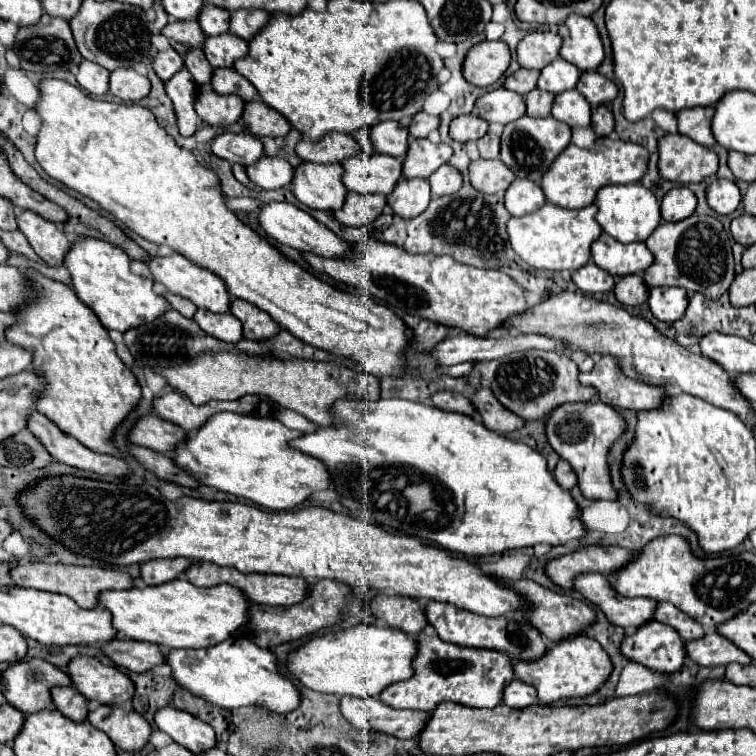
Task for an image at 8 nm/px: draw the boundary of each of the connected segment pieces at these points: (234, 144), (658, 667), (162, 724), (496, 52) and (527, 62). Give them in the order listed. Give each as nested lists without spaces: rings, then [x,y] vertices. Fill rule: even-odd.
[[[222,133],[212,141],[212,153],[244,167],[266,155],[262,141],[250,133]]]
[[[648,621],[636,629],[636,633],[626,635],[620,643],[620,653],[644,667],[660,673],[674,673],[684,661],[684,641],[680,635],[658,621]]]
[[[166,707],[166,709],[160,709],[156,713],[154,721],[178,745],[190,749],[194,755],[216,747],[214,729],[208,723],[200,721],[198,717],[194,717],[194,715],[186,713],[186,711],[178,711],[174,707]]]
[[[482,41],[464,59],[464,79],[476,87],[494,85],[510,67],[510,49],[504,41]]]
[[[534,31],[518,43],[518,63],[526,69],[544,69],[560,55],[562,35],[556,31]]]

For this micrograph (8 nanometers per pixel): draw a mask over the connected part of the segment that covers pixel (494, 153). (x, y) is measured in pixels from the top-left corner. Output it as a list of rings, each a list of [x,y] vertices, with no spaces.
[[[490,125],[488,133],[476,141],[478,153],[482,159],[498,159],[498,149],[500,149],[500,135],[502,127],[500,125]]]

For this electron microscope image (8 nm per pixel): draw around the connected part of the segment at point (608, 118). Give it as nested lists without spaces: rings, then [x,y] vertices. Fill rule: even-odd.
[[[600,105],[592,111],[592,129],[598,137],[608,137],[614,131],[614,115],[608,105]]]

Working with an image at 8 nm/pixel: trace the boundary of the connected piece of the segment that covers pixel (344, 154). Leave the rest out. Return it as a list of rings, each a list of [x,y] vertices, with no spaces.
[[[328,133],[324,139],[312,143],[312,141],[300,141],[296,145],[296,153],[310,163],[318,165],[330,165],[330,163],[342,163],[348,157],[354,157],[360,153],[360,145],[352,135],[344,133]]]

